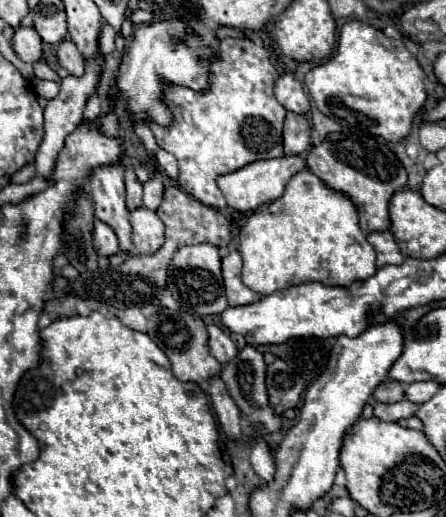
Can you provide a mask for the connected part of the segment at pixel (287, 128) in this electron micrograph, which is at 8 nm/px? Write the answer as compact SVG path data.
M288 112L284 122L284 154L302 154L310 148L310 124L304 116Z

